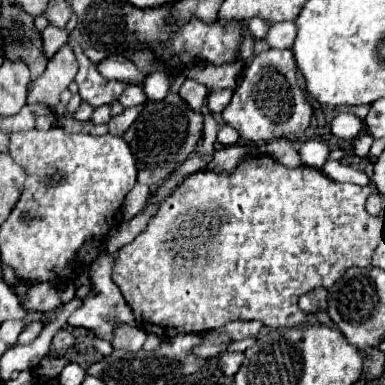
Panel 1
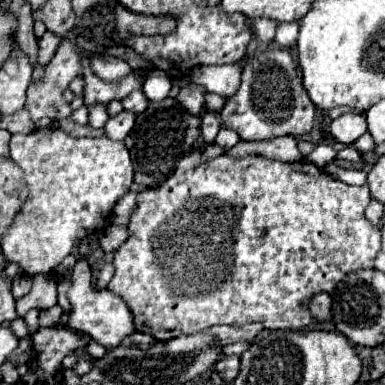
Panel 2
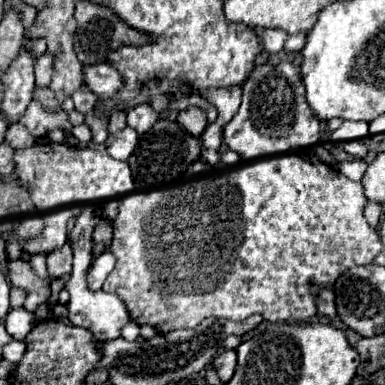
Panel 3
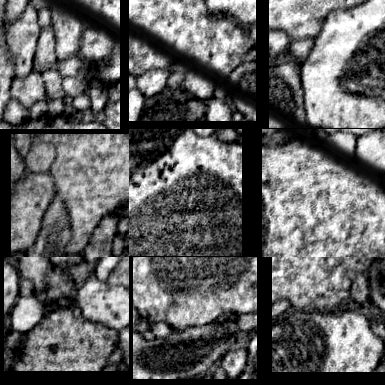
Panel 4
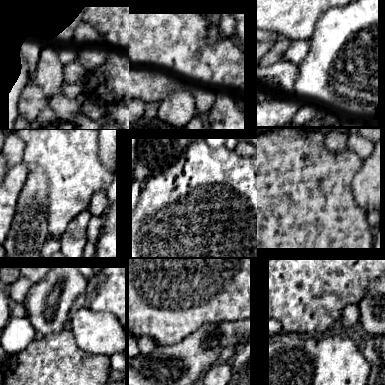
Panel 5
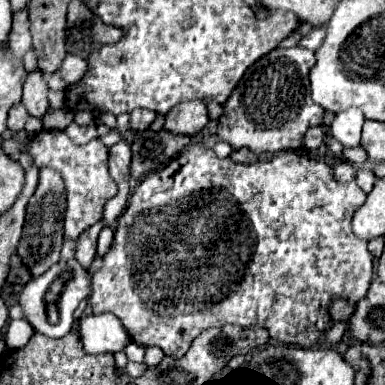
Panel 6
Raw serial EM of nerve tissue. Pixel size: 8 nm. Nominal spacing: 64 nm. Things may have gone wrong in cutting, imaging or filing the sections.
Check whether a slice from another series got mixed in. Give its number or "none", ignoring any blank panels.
none

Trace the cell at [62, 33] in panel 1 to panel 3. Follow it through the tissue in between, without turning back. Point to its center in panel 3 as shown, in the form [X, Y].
[44, 67]

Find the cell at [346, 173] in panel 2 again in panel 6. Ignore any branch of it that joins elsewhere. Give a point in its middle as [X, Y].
[365, 179]

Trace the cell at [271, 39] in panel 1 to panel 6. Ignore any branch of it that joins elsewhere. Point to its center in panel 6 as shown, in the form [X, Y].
[311, 42]

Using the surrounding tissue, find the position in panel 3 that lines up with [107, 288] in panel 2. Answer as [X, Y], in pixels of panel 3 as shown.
[105, 279]

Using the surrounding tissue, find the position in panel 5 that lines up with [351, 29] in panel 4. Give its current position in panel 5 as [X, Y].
[338, 28]

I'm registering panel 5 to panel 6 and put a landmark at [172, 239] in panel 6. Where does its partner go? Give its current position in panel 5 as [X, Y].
[177, 239]

